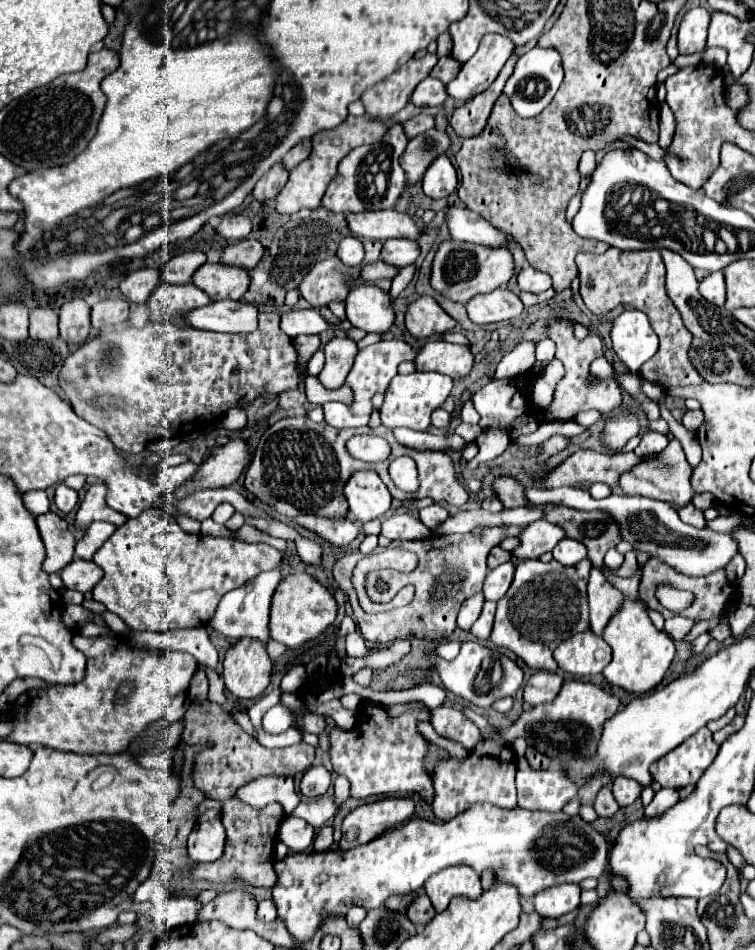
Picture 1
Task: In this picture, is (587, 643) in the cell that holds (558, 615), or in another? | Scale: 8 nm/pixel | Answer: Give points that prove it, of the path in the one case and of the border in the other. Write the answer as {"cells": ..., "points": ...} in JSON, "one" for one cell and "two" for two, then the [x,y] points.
{"cells":"two","points":[[559,672],[559,665],[555,658],[553,658],[555,648],[561,642],[568,640],[568,637],[573,636],[573,634],[586,632],[590,629]]}

